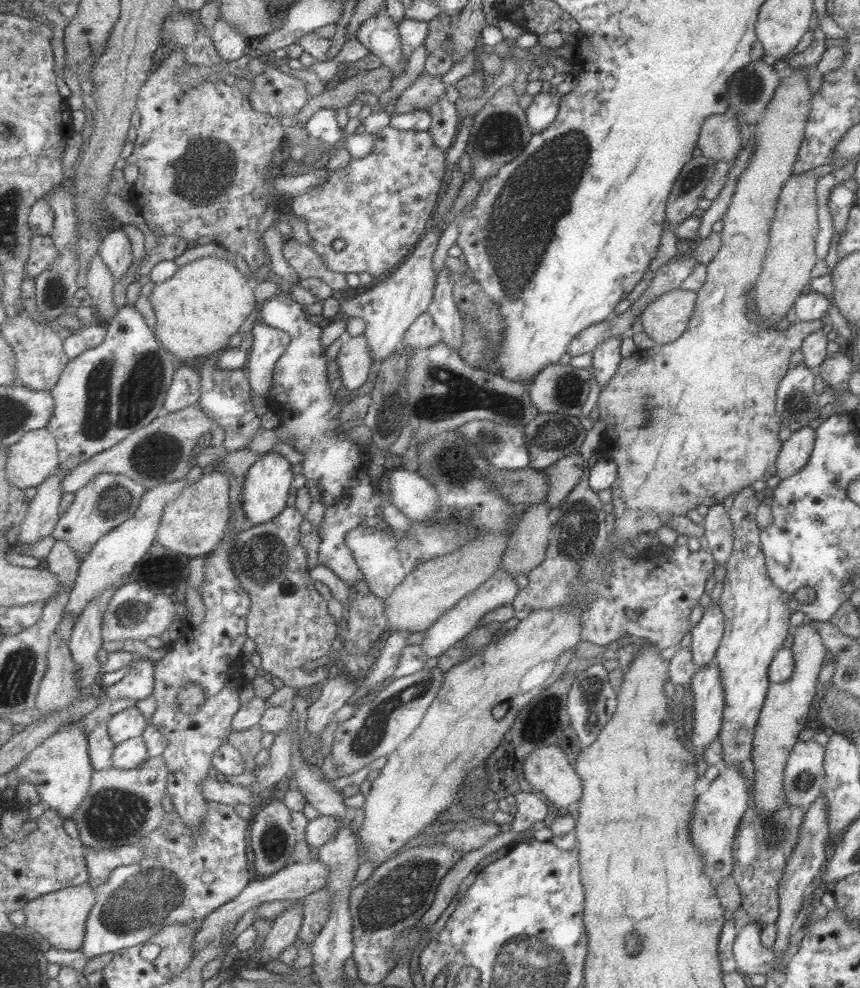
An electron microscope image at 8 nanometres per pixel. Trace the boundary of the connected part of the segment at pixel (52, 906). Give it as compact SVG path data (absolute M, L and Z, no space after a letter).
M89 884L71 886L70 888L51 892L46 896L33 900L23 908L26 916L26 928L38 937L44 937L52 948L59 950L79 950L84 945L87 935L87 922L92 909L98 900L98 894Z

